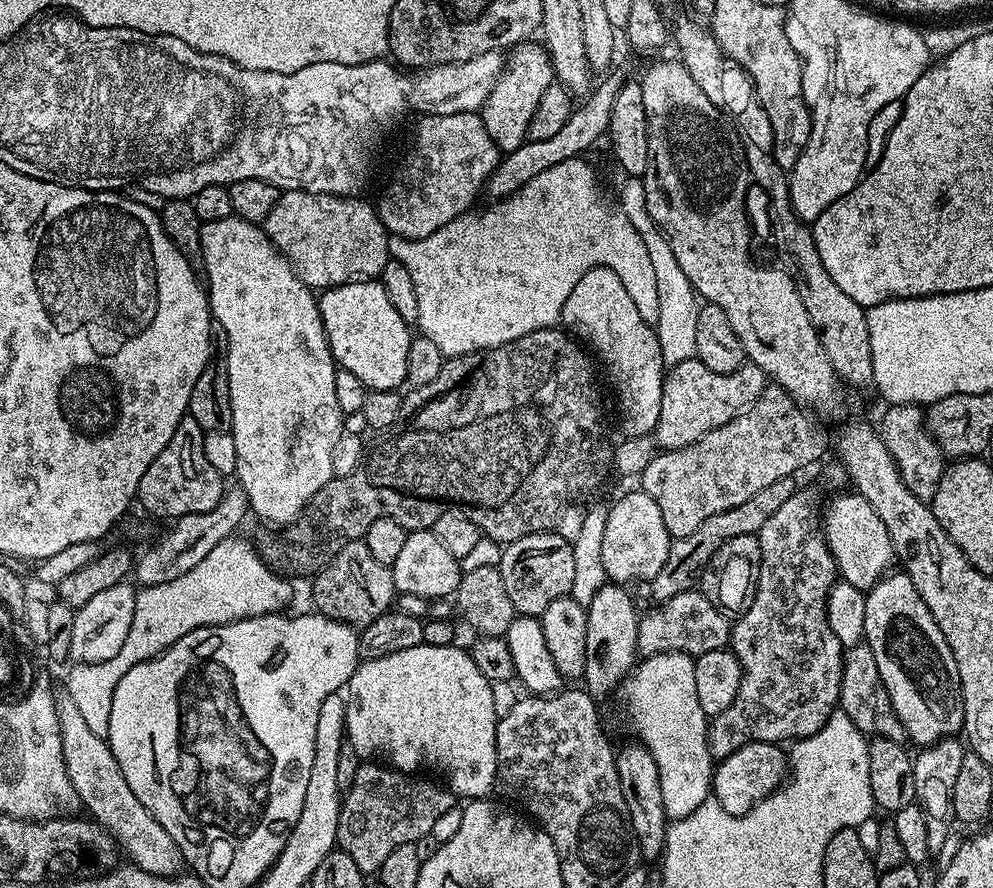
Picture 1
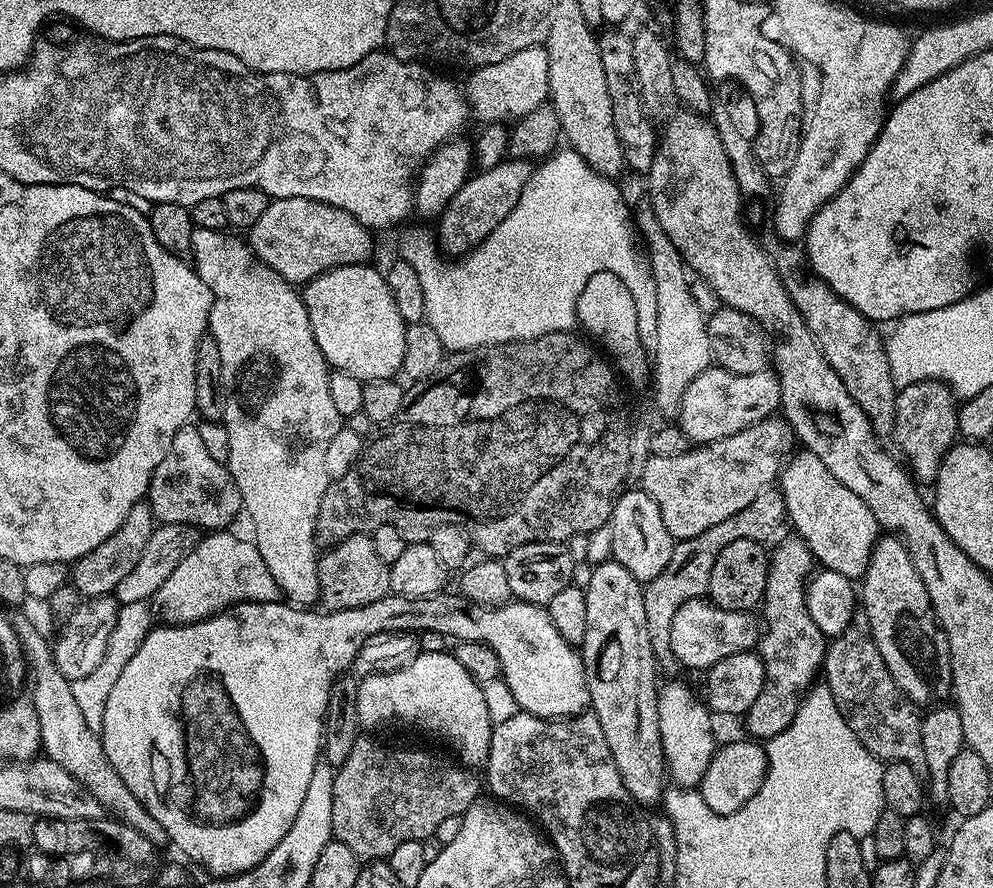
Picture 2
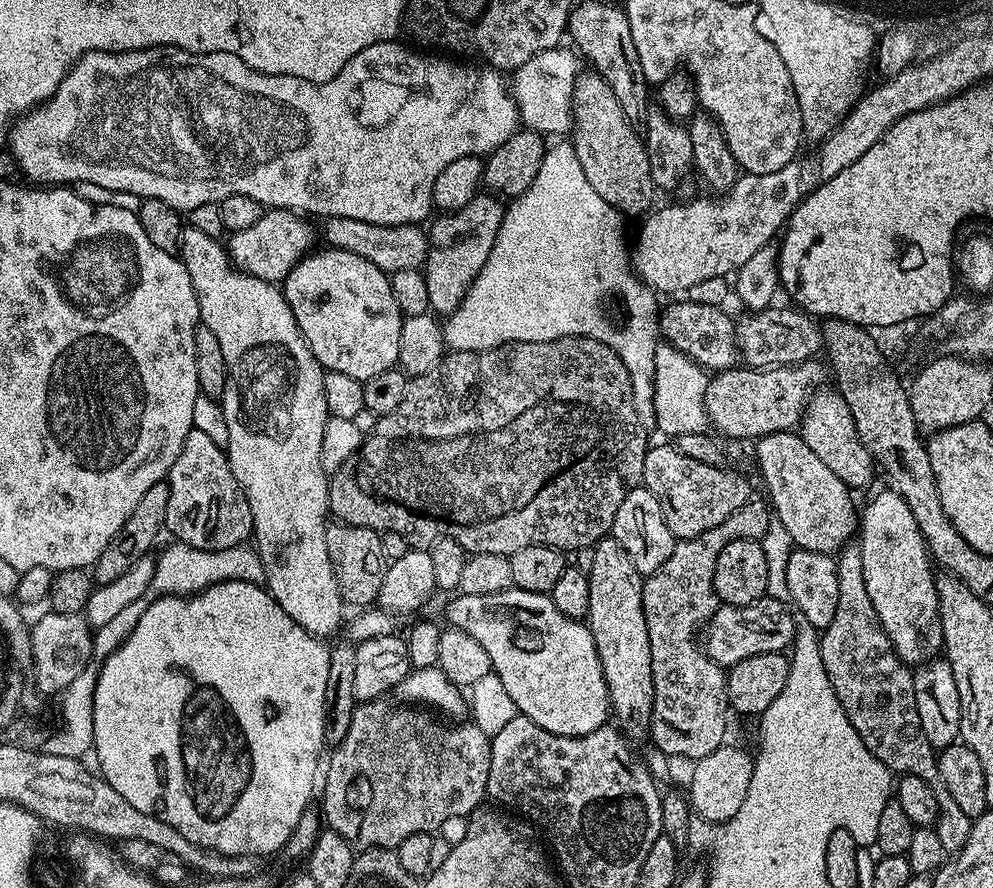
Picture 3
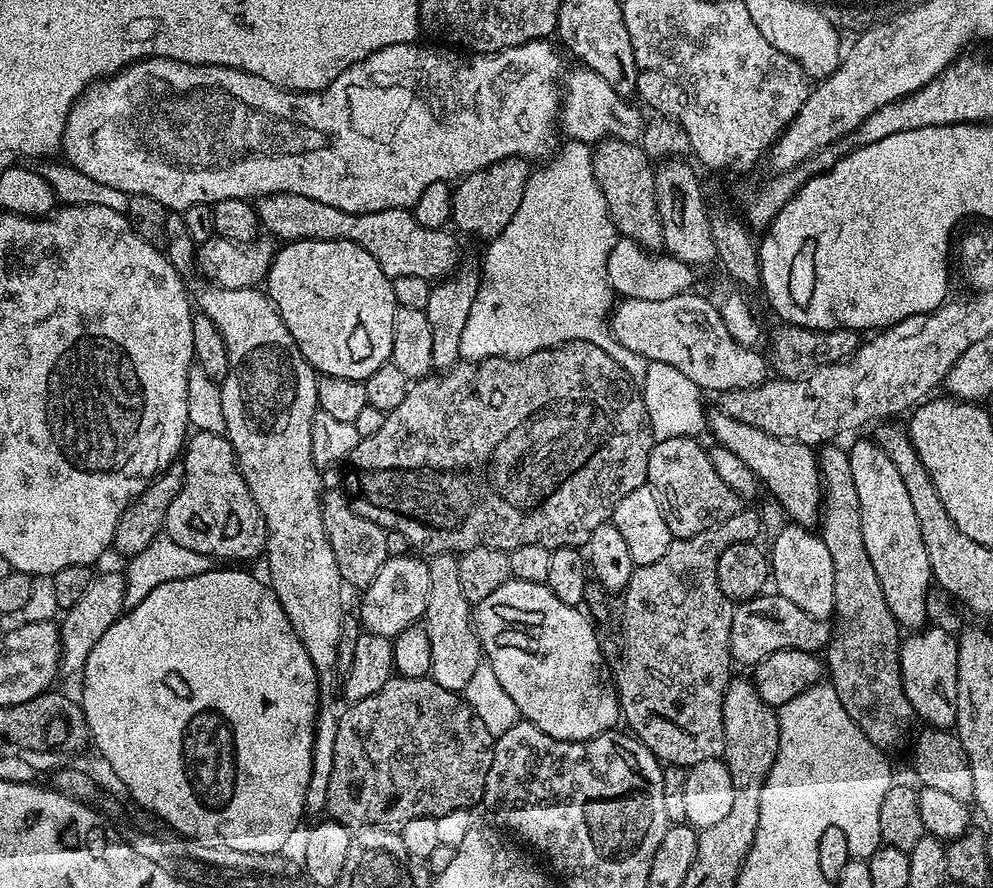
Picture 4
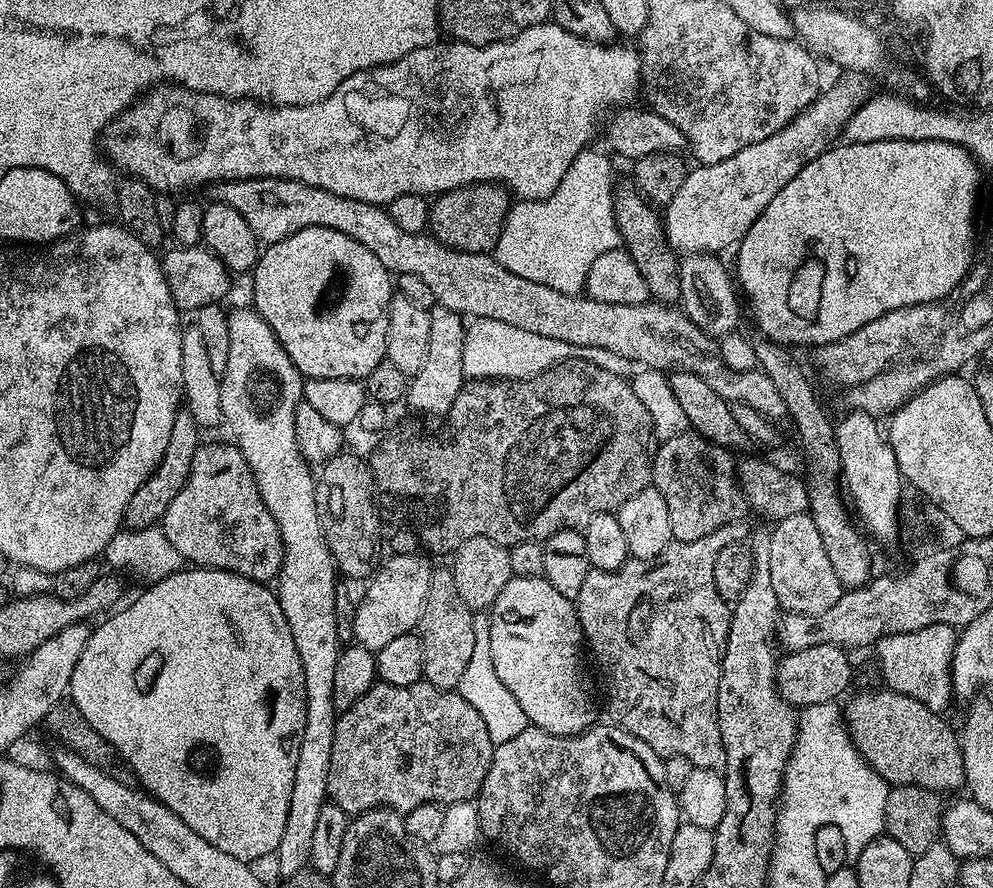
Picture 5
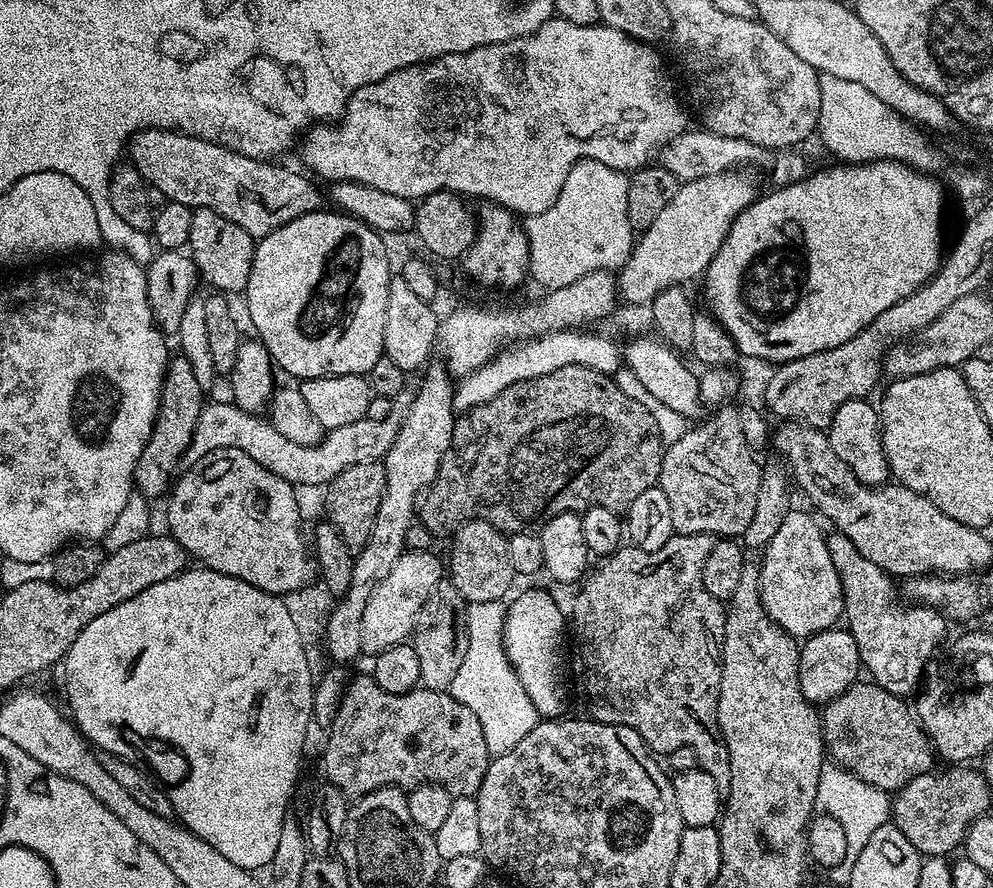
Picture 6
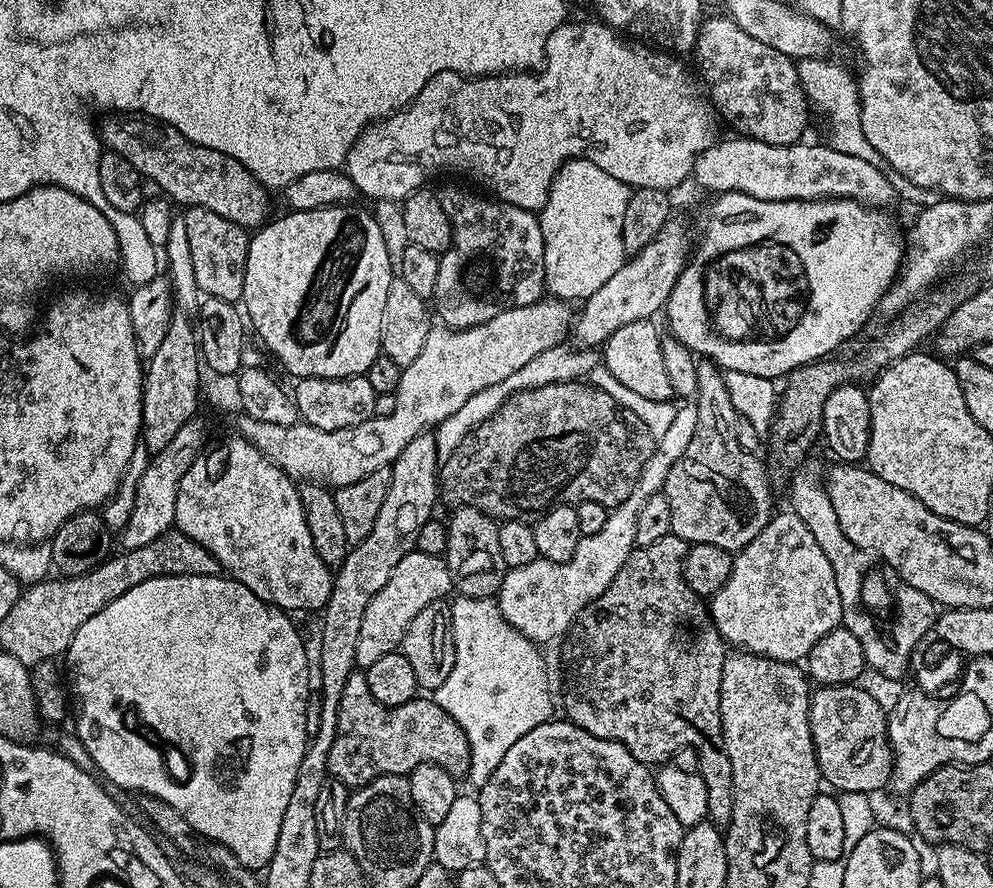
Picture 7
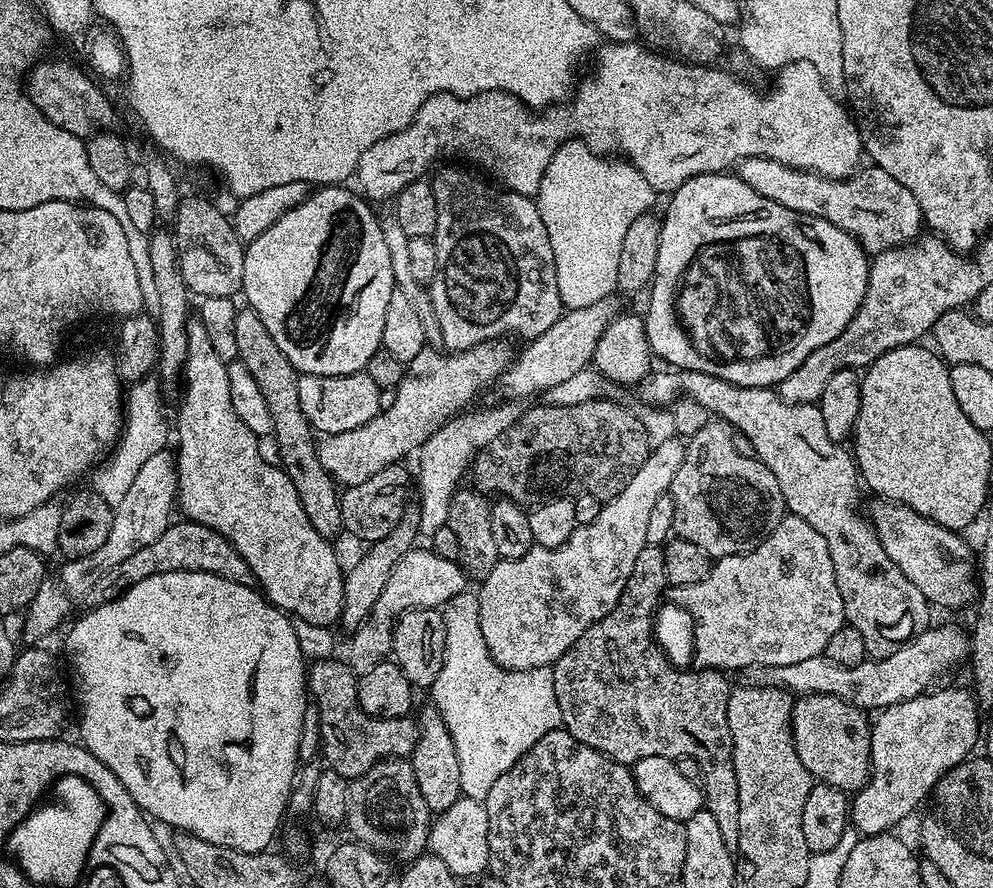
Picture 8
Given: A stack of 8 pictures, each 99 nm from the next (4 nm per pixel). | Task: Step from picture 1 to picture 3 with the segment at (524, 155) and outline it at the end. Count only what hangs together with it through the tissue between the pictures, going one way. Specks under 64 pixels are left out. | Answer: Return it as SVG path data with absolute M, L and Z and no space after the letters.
M477 194L456 212L445 212L437 215L436 221L431 221L432 229L429 227L426 232L428 259L424 261L422 271L426 278L426 290L430 294L428 307L433 313L447 313L470 290L482 266L486 266L490 250L494 250L494 238L498 238L505 211L505 205L495 195Z

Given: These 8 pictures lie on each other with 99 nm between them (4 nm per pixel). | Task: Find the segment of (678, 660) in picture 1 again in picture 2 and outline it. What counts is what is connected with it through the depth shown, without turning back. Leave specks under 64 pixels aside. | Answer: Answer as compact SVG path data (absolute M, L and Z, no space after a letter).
M676 680L670 681L669 684L661 683L656 698L658 730L662 734L667 775L673 785L695 789L706 774L706 766L710 766L710 758L718 747L718 740L712 737L713 713L686 685L679 684Z

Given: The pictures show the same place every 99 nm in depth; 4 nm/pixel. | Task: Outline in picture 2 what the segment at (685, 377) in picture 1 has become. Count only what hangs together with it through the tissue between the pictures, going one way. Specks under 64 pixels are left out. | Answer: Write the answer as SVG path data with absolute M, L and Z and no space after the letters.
M719 366L707 368L682 394L678 427L687 434L693 445L718 442L738 430L746 430L758 422L775 417L780 407L780 377L775 371L754 374L731 373Z

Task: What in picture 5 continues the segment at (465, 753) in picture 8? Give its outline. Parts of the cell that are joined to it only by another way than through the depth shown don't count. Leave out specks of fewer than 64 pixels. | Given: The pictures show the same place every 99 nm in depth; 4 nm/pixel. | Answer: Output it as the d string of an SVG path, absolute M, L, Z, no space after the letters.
M484 614L473 615L474 622L474 654L470 654L470 662L460 679L458 689L460 696L482 714L482 722L486 722L486 734L490 734L493 745L510 742L518 738L524 729L529 727L526 714L522 706L518 706L518 698L502 686L502 678L498 678L498 670L494 670L494 658L490 654L490 630L488 629L488 616Z

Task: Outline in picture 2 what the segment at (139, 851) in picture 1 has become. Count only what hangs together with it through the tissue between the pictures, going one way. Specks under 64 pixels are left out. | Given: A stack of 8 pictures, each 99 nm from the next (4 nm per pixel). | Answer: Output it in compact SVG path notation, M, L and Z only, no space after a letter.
M23 610L13 612L16 613L11 613L10 616L12 628L15 630L17 638L20 639L24 659L30 665L31 684L33 680L30 699L38 714L40 746L43 755L49 760L58 762L58 766L62 766L70 774L74 774L74 778L81 780L86 786L86 790L90 790L90 794L94 794L94 798L98 798L98 802L113 817L134 826L134 830L138 830L143 836L152 840L153 844L163 845L166 837L162 826L158 826L158 822L144 809L142 802L138 802L138 798L134 798L134 794L126 786L126 782L122 782L118 770L114 770L114 766L110 766L99 735L86 726L86 718L82 718L82 710L78 710L78 702L74 702L72 681L66 679L58 670L49 637L38 634L38 630L34 630L34 626L30 626Z

